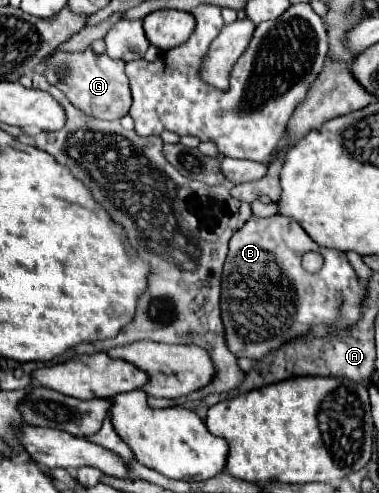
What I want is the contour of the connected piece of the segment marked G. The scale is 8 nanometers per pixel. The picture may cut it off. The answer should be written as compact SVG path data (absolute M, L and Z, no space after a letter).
M85 48L83 52L55 50L43 62L43 76L87 116L101 120L121 120L131 108L131 90L125 74L125 62L113 60L107 54L95 54L91 48Z

